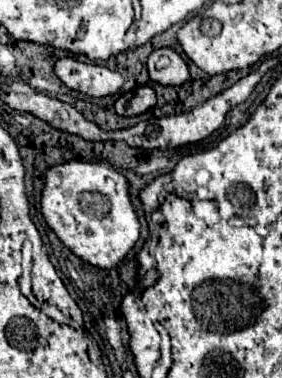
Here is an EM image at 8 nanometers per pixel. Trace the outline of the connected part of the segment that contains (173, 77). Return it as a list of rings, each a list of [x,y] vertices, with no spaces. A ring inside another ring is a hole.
[[[157,48],[153,50],[153,54],[147,60],[147,68],[149,68],[149,78],[153,82],[165,84],[165,86],[181,86],[187,78],[189,78],[189,68],[185,64],[185,60],[171,48]],[[161,56],[167,56],[171,60],[171,64],[167,68],[157,70],[157,60]]]

